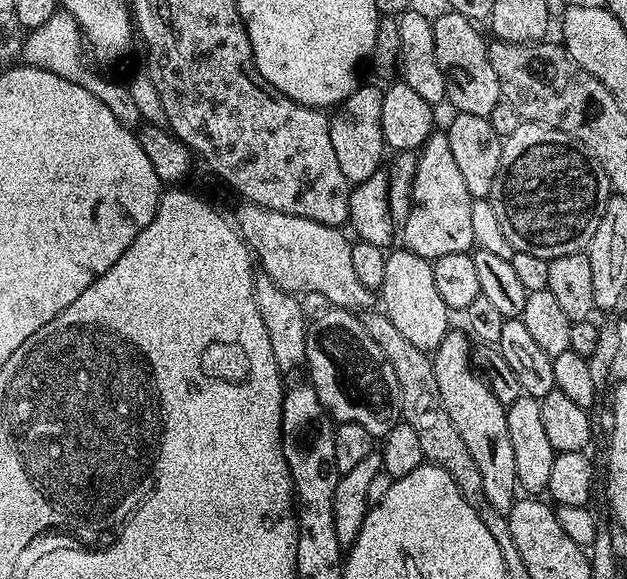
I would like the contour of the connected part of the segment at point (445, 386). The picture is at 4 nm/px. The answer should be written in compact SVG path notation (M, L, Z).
M448 330L439 348L433 352L437 389L441 389L441 401L445 401L445 413L449 413L449 421L453 421L457 433L461 433L461 441L465 441L469 457L477 461L477 469L481 472L481 489L485 497L489 497L489 505L506 513L515 504L519 487L513 461L513 441L509 441L507 408L497 401L497 397L493 397L486 383L471 366L472 346L466 330Z

